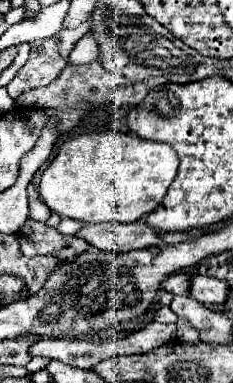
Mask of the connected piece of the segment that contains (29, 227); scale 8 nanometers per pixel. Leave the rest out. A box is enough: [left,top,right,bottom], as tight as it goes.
[17,218,89,260]

